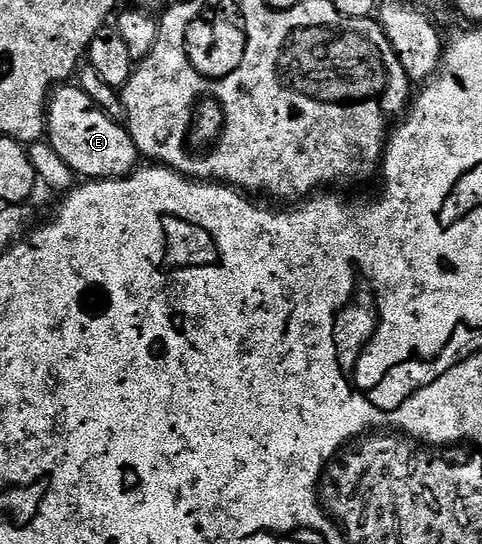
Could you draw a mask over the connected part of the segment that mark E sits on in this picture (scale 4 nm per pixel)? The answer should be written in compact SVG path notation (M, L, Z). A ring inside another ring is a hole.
M76 83L61 84L51 94L46 106L46 140L80 179L107 181L126 177L142 157L127 128L108 117Z

